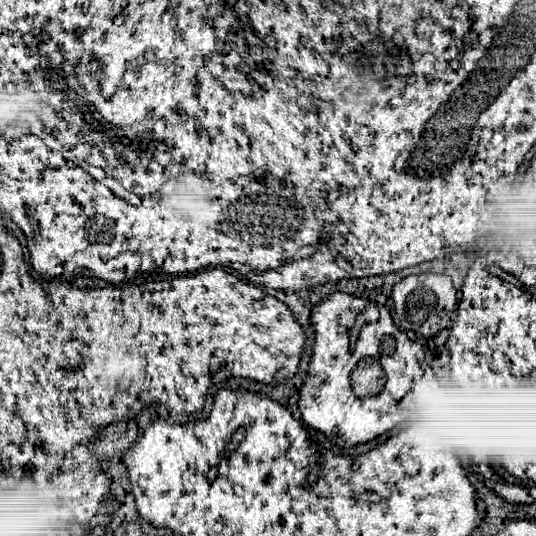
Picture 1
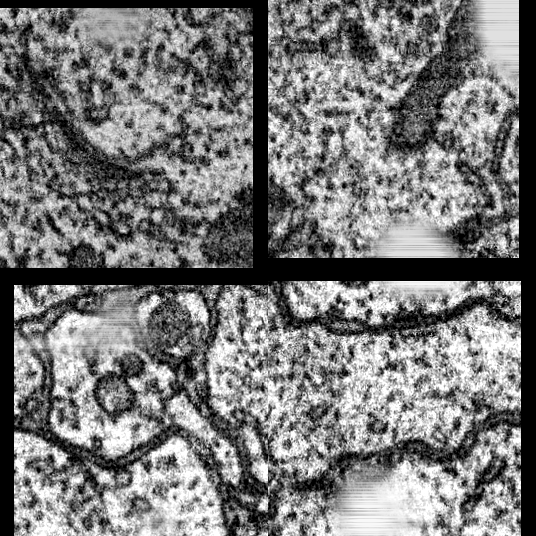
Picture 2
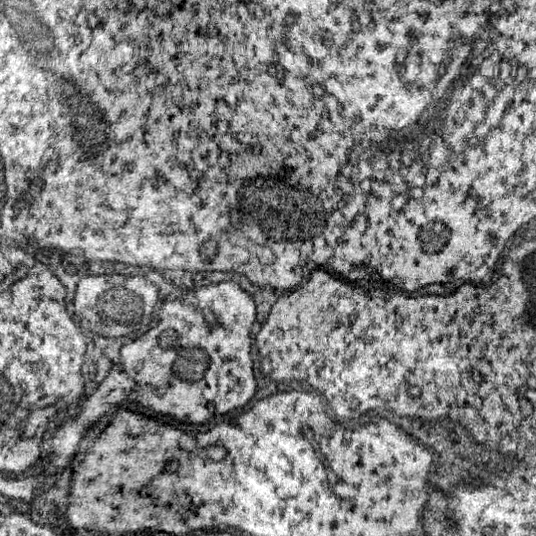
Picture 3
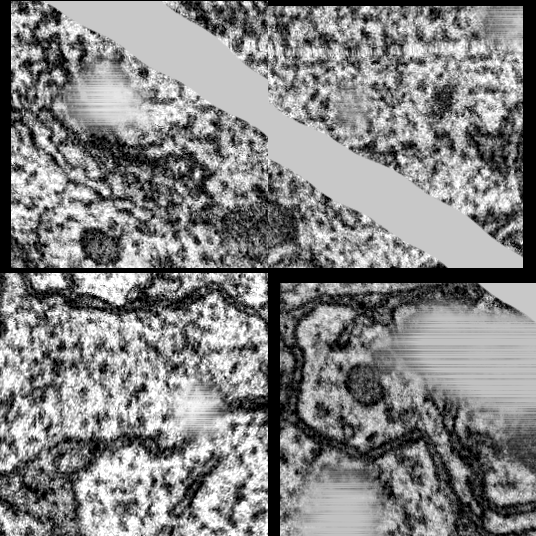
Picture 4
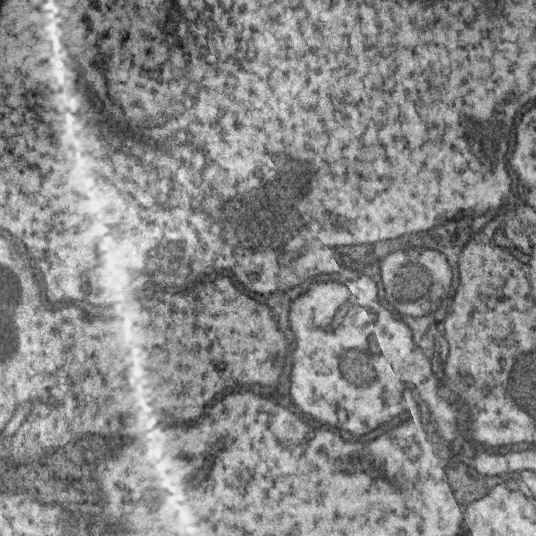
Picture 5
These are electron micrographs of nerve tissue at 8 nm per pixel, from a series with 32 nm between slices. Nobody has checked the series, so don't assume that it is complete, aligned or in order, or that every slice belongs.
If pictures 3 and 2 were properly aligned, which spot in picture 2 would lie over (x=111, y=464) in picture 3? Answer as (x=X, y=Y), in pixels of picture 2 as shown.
(x=186, y=489)

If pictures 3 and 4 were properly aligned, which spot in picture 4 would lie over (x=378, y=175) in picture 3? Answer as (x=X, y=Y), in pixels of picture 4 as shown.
(x=162, y=191)

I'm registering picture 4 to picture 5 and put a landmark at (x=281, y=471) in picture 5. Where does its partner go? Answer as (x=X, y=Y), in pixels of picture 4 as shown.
(x=287, y=487)

